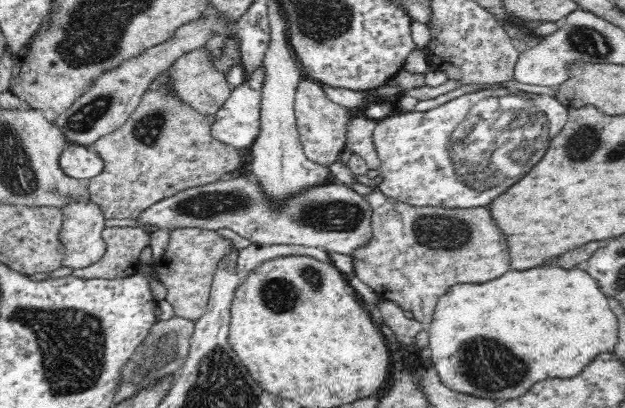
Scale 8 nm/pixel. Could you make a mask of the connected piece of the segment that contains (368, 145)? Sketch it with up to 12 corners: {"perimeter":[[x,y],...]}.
{"perimeter":[[356,114],[348,125],[346,147],[368,169],[380,171],[374,142],[378,121]]}

